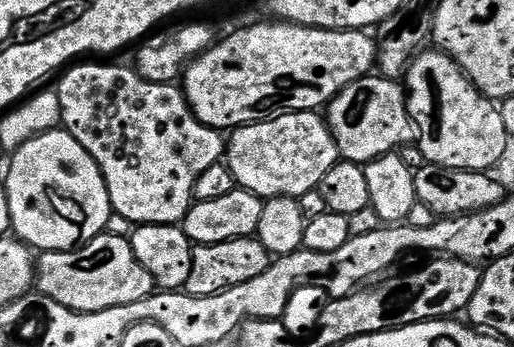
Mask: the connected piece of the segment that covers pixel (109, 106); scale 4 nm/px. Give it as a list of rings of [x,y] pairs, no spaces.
[[[75,64],[73,67],[67,68],[61,74],[61,76],[63,75],[62,82],[56,85],[56,92],[60,99],[60,111],[62,112],[61,128],[70,133],[72,139],[76,139],[76,143],[80,143],[80,147],[84,147],[84,151],[88,151],[88,155],[92,155],[92,159],[96,159],[96,163],[104,175],[104,183],[108,187],[108,199],[110,200],[111,210],[117,216],[119,213],[124,220],[131,221],[131,226],[134,227],[140,225],[178,225],[185,222],[186,212],[190,210],[190,206],[195,202],[194,188],[200,179],[200,175],[204,175],[204,171],[208,171],[208,167],[219,164],[223,160],[226,152],[226,141],[223,134],[217,129],[200,123],[200,119],[196,119],[196,115],[190,110],[190,105],[177,84],[152,83],[140,76],[137,69],[129,64],[126,64],[127,66],[77,65]]]

